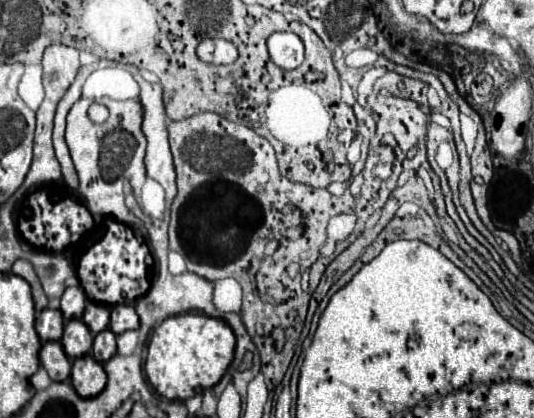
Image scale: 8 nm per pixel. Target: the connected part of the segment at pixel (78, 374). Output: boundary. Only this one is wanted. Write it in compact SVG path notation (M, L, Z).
M86 355L74 361L70 381L80 397L94 397L106 387L106 373L92 355Z

